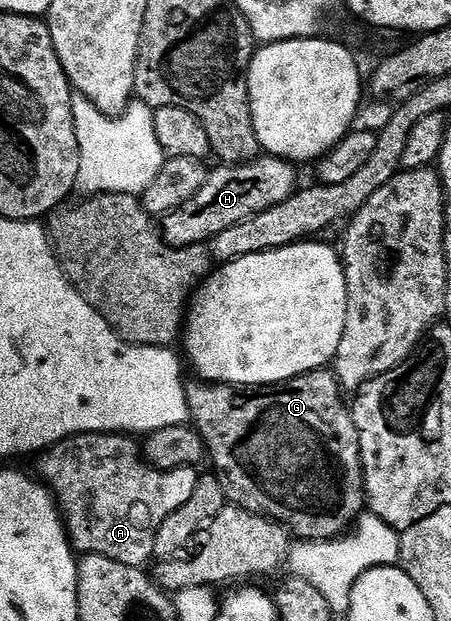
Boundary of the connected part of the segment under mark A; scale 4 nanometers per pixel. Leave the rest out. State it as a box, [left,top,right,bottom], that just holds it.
[36,433,199,567]

